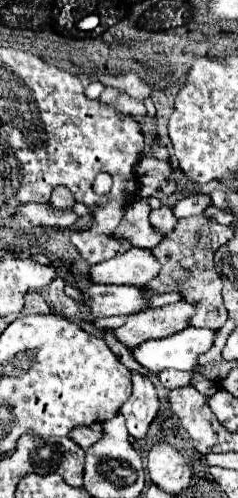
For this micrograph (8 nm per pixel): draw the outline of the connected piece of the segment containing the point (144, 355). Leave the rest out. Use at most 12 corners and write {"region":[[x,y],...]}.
{"region":[[182,329],[150,339],[132,357],[152,373],[192,373],[202,393],[218,387],[198,373],[198,355],[214,343],[212,329]]}

